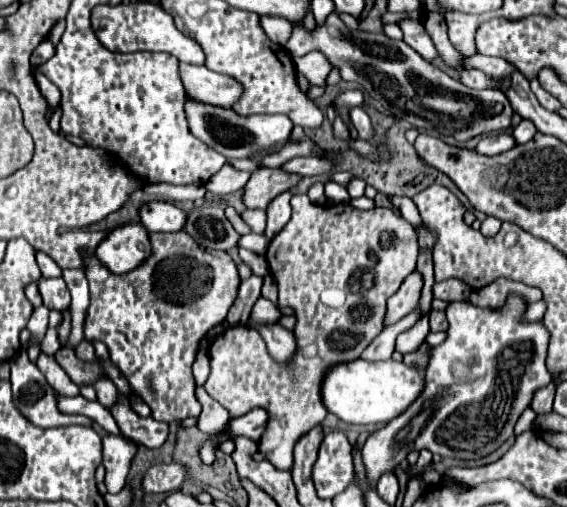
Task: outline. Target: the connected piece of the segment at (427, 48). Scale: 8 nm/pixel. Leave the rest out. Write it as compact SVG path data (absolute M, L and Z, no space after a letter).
M405 20L405 22L401 22L399 26L401 26L403 34L405 34L403 40L405 40L415 52L419 52L427 62L433 62L435 58L439 58L439 52L437 52L437 48L435 48L431 36L425 32L423 24L419 24L419 22L415 22L415 20L409 20L409 22Z

